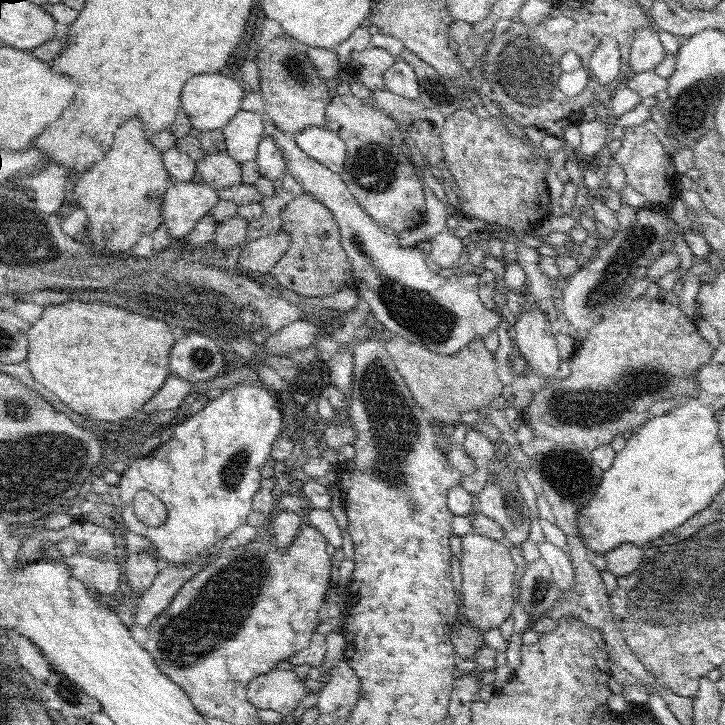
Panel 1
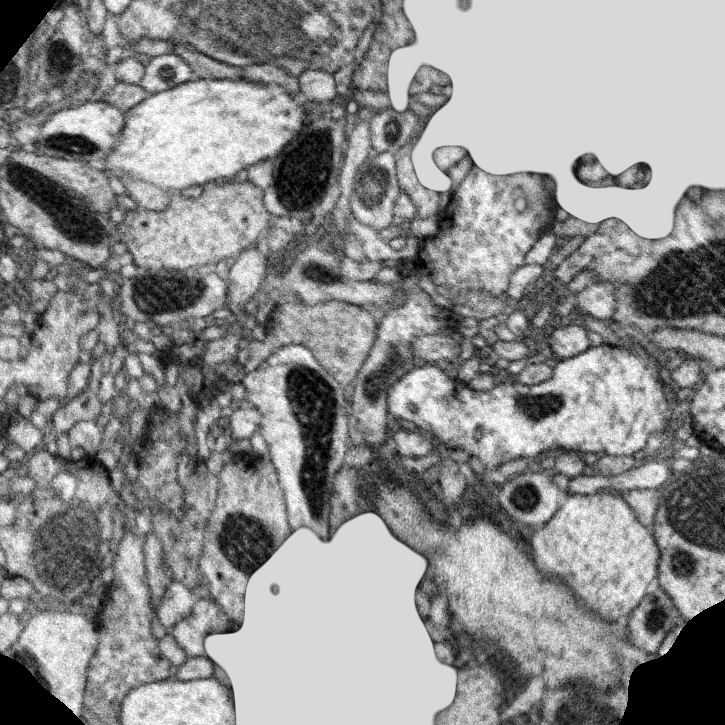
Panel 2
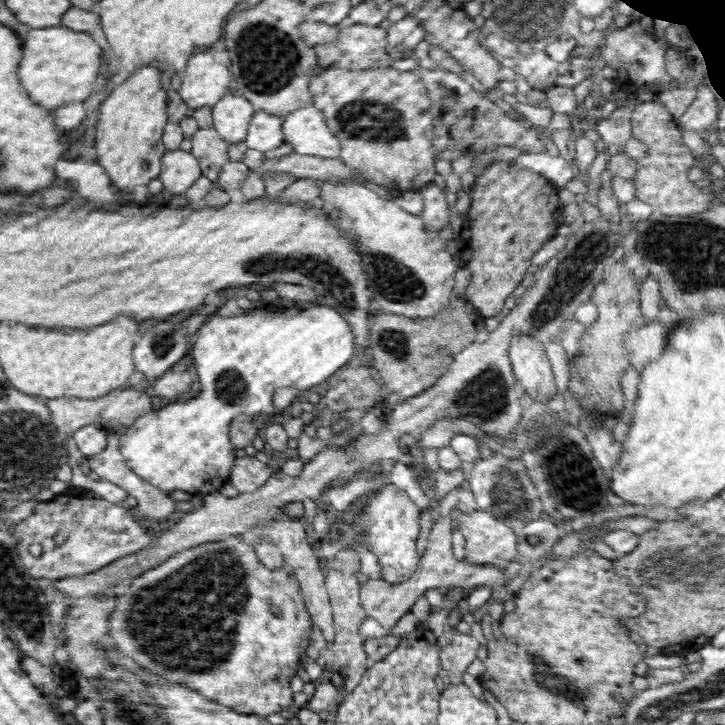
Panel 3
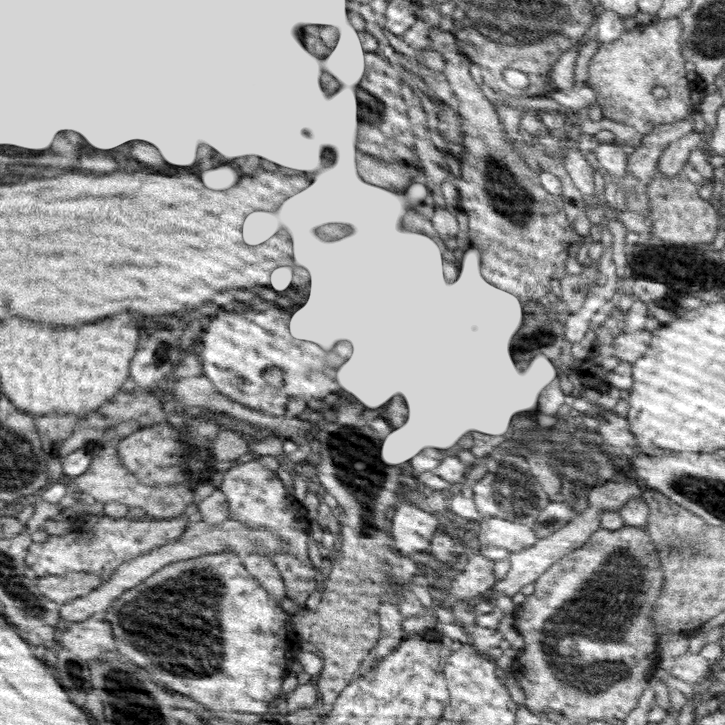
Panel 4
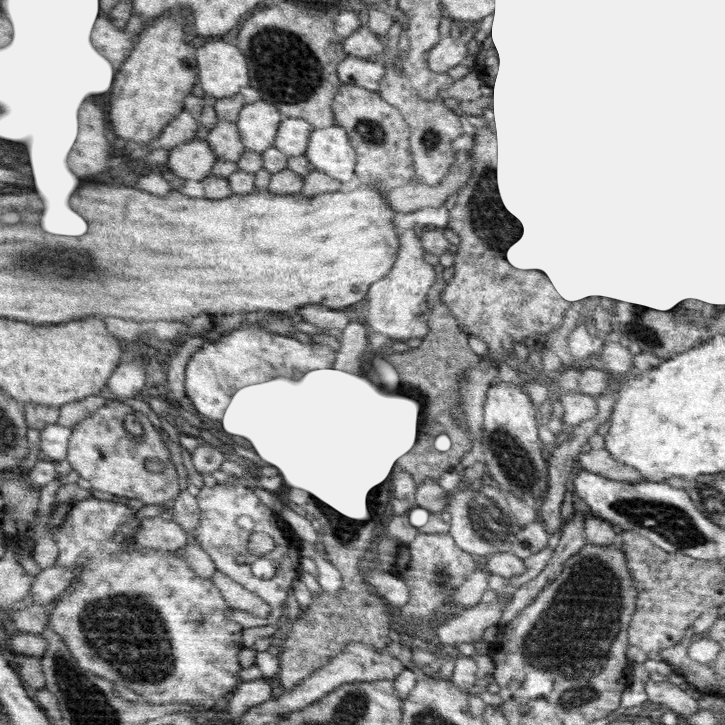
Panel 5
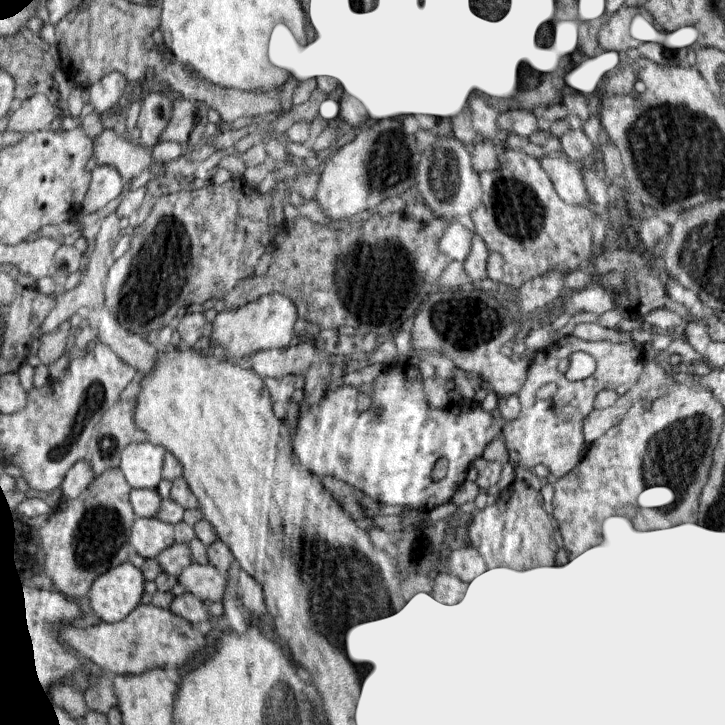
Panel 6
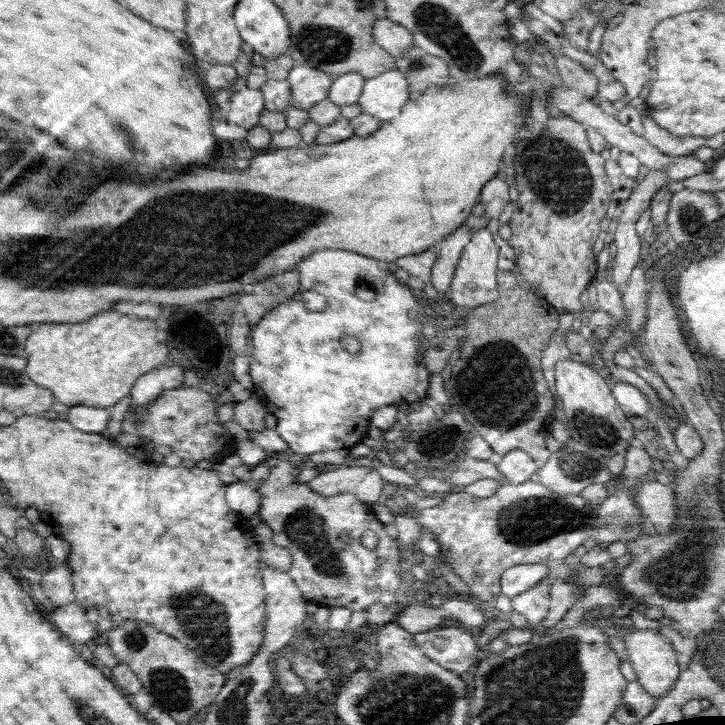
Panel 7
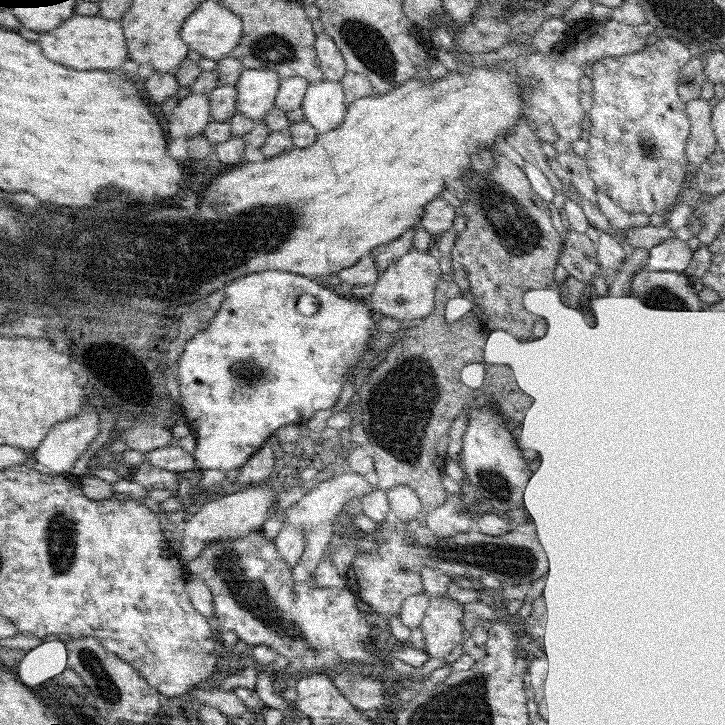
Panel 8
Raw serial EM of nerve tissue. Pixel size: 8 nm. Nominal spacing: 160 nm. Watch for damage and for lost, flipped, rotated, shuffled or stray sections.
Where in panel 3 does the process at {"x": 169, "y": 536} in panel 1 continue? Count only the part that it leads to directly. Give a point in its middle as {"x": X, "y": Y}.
{"x": 241, "y": 358}

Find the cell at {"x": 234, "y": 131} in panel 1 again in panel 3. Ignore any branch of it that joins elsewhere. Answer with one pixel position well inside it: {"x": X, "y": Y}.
{"x": 232, "y": 116}

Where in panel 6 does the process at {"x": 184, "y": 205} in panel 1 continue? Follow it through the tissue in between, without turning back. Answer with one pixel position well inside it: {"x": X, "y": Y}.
{"x": 205, "y": 581}

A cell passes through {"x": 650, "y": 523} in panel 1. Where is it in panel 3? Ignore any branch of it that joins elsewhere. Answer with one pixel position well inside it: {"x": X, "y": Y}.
{"x": 694, "y": 433}

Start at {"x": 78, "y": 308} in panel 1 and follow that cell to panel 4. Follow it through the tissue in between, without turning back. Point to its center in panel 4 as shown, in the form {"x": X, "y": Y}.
{"x": 44, "y": 371}

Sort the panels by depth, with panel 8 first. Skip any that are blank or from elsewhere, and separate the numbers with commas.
8, 7, 6, 5, 4, 3, 2, 1

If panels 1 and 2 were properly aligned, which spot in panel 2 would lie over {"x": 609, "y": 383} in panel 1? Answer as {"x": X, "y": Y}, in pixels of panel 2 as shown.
{"x": 205, "y": 227}

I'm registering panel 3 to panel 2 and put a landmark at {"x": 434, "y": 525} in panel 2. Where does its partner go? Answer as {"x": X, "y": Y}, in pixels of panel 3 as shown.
{"x": 231, "y": 259}

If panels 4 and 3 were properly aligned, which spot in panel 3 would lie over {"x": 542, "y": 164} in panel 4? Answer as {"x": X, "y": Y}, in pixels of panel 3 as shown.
{"x": 553, "y": 148}

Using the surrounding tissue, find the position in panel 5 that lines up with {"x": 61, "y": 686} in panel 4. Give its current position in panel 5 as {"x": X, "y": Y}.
{"x": 24, "y": 695}

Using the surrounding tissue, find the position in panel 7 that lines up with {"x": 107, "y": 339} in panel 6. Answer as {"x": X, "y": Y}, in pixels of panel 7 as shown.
{"x": 518, "y": 98}

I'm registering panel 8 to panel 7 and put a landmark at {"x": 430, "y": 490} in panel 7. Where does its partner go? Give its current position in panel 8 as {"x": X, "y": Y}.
{"x": 330, "y": 504}

